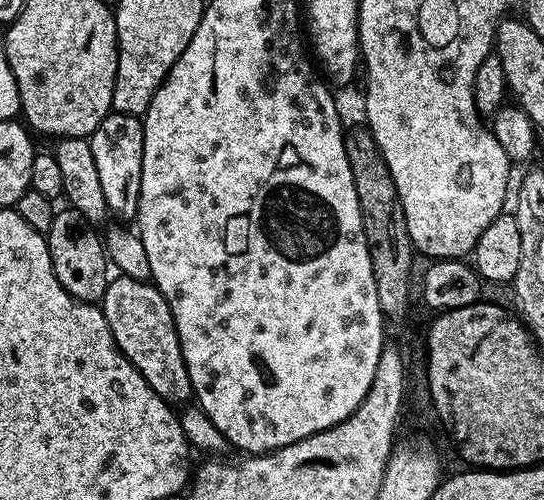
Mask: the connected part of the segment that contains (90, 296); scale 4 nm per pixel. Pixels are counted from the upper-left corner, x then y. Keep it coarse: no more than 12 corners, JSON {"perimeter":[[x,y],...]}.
{"perimeter":[[58,210],[47,232],[57,284],[80,303],[105,292],[94,224]]}

